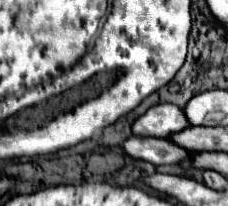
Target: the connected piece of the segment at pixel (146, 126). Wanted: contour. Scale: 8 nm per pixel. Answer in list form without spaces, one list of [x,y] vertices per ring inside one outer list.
[[[161,103],[151,109],[133,123],[133,135],[151,135],[167,139],[173,133],[179,133],[183,129],[191,127],[189,119],[185,117],[185,111],[173,103]]]

